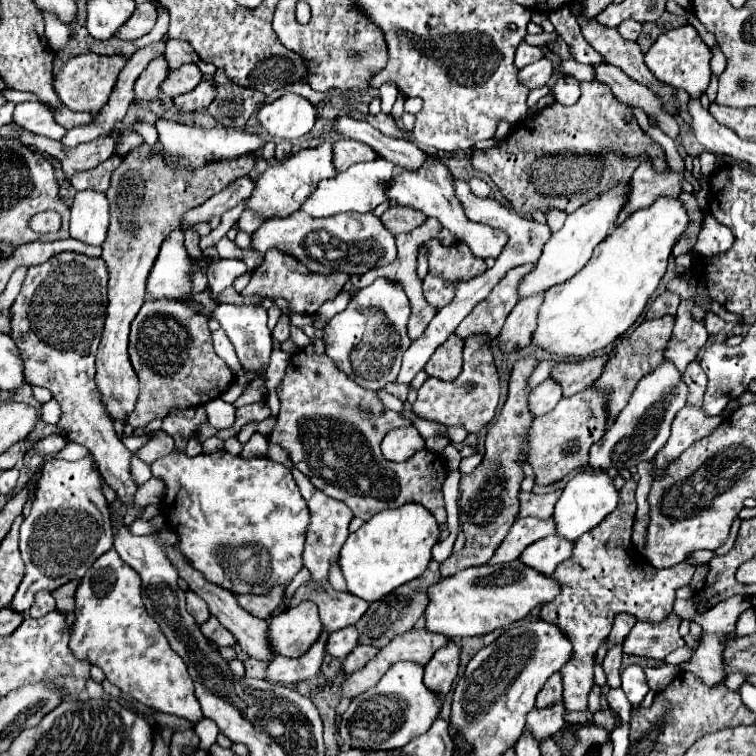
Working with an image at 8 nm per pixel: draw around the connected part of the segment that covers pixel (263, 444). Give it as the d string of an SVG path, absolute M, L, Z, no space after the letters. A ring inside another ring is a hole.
M254 434L244 446L242 446L242 458L254 458L254 456L266 456L268 454L268 442L266 436Z

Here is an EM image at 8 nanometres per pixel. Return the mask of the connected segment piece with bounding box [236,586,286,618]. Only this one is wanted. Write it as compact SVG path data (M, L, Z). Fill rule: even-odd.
M276 586L274 590L270 590L264 596L254 596L254 594L242 594L240 598L236 598L240 602L240 606L250 612L256 618L268 618L282 602L286 592L286 586Z

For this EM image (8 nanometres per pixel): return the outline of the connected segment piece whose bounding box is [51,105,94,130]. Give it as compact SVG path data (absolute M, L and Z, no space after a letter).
M62 105L60 108L51 110L54 120L67 130L81 124L90 123L94 117L87 112L73 112Z

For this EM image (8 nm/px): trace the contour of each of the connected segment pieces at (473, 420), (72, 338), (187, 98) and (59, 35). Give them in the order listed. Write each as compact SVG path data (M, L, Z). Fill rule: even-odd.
M466 340L464 344L464 368L458 380L440 382L428 378L418 390L418 398L412 404L412 412L426 420L436 420L444 426L464 426L468 434L480 432L494 418L500 396L500 380L494 366L490 346L482 348L482 340Z
M62 252L46 260L44 264L28 268L26 280L22 284L22 290L18 298L12 304L12 334L16 348L22 354L24 360L24 372L26 382L32 386L44 386L54 394L54 400L62 406L62 418L58 422L60 428L68 430L68 440L78 442L86 446L102 474L102 478L108 482L108 486L118 494L122 504L134 502L136 484L130 474L130 460L132 452L122 444L118 434L114 432L112 420L106 412L106 406L102 402L100 390L94 382L96 376L96 350L102 338L104 320L106 320L106 306L108 306L108 268L102 258L88 258L84 254L76 252Z
M202 80L192 92L176 96L174 106L180 112L194 112L194 110L204 110L210 106L210 102L216 98L216 84L212 80Z
M44 14L46 20L46 38L54 52L60 52L66 46L66 26L52 14Z

